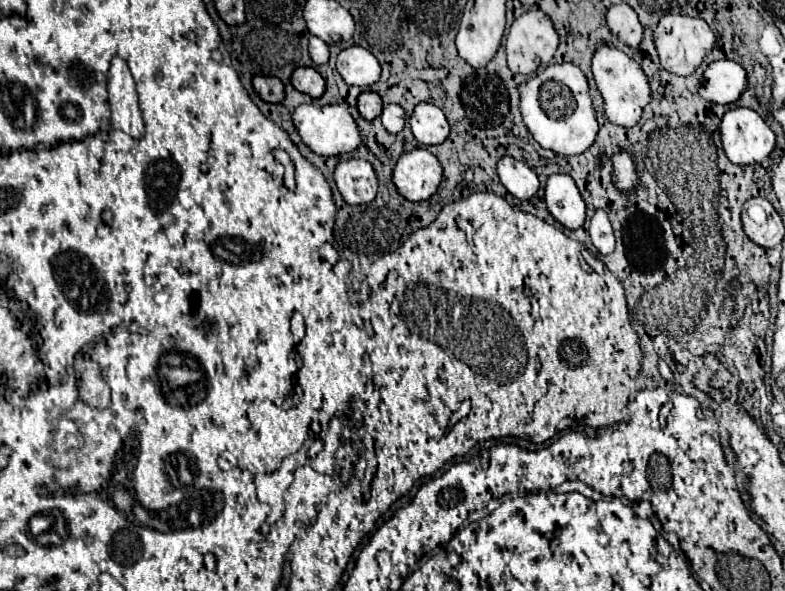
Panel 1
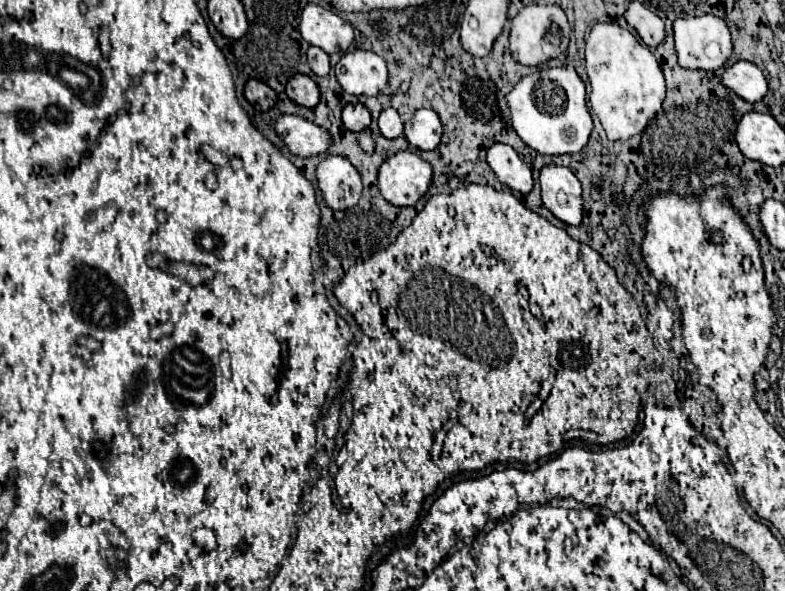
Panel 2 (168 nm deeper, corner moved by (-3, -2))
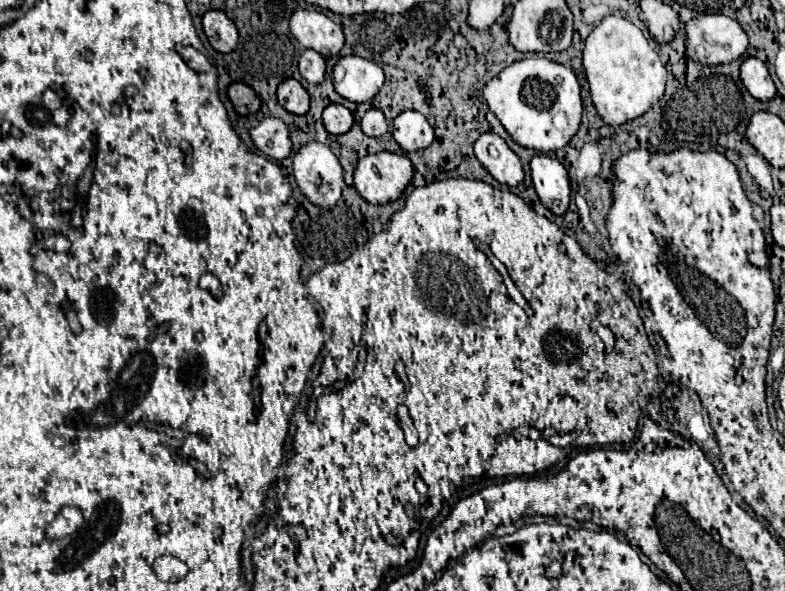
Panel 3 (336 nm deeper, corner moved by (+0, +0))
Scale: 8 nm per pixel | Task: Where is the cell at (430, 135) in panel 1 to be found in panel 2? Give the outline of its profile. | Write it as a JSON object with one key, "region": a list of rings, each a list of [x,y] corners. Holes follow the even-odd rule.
{"region":[[[421,108],[409,122],[405,122],[403,136],[413,148],[435,150],[441,142],[441,120],[433,110]]]}

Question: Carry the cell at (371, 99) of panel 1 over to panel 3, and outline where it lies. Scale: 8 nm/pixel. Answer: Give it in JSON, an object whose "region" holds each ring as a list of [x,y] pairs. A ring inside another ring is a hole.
{"region":[[[330,104],[330,106],[324,110],[322,120],[324,120],[326,130],[328,130],[330,134],[334,134],[334,136],[346,134],[346,132],[352,128],[352,124],[354,124],[352,112],[350,112],[346,106],[342,106],[342,104]]]}

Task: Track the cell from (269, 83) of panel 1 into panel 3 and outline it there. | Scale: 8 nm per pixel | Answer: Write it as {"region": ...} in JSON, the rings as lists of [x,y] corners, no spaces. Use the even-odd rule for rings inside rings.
{"region":[[[234,82],[228,88],[228,96],[236,108],[238,114],[248,116],[248,114],[256,114],[260,110],[260,96],[256,94],[256,90],[244,82]]]}

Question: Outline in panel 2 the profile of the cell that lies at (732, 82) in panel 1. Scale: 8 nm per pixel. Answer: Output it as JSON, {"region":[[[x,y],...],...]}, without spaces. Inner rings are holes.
{"region":[[[735,62],[723,74],[723,84],[747,102],[759,102],[769,90],[767,78],[753,62]]]}

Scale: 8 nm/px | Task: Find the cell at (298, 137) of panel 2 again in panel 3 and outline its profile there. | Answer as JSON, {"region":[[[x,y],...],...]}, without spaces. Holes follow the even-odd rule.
{"region":[[[264,118],[260,120],[252,130],[252,140],[254,144],[274,160],[284,160],[292,152],[292,138],[290,138],[290,128],[284,120],[280,118]]]}

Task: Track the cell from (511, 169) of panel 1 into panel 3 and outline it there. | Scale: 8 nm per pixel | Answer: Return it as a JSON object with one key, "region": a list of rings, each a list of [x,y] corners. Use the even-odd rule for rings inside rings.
{"region":[[[482,134],[474,144],[474,154],[480,164],[492,174],[492,178],[496,178],[500,184],[518,186],[524,180],[520,158],[498,134]]]}

